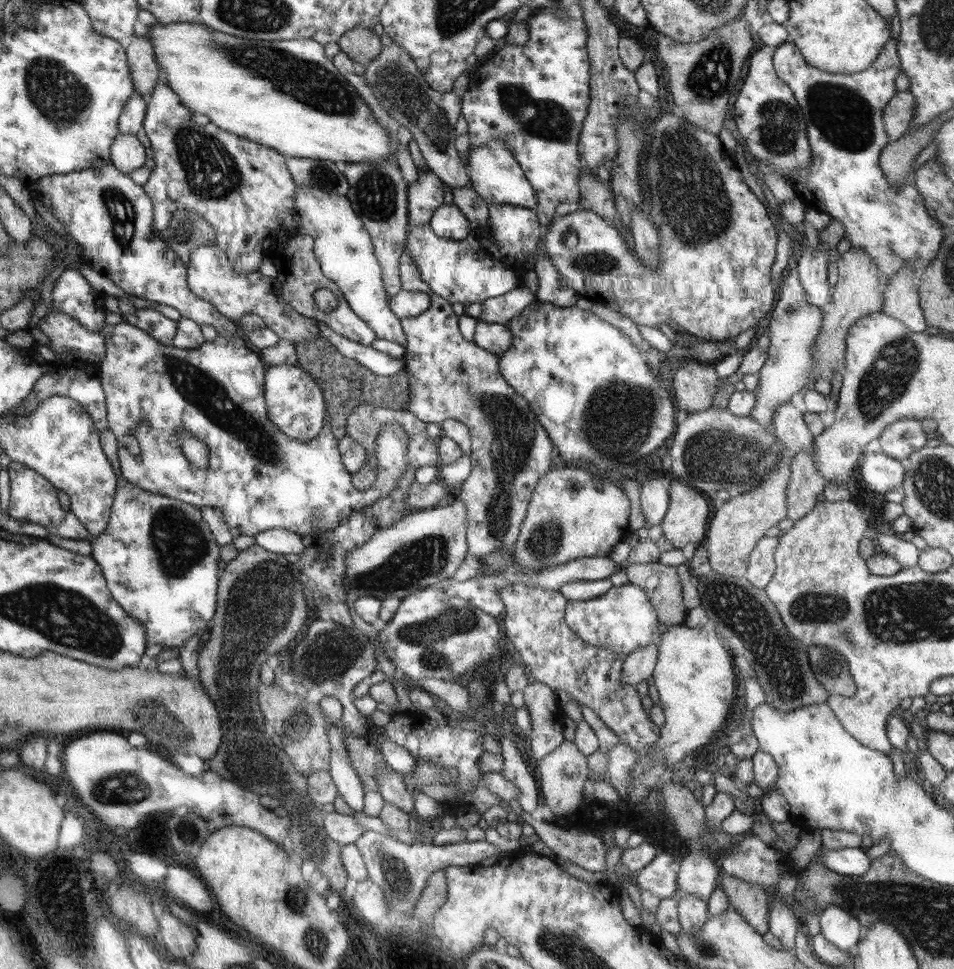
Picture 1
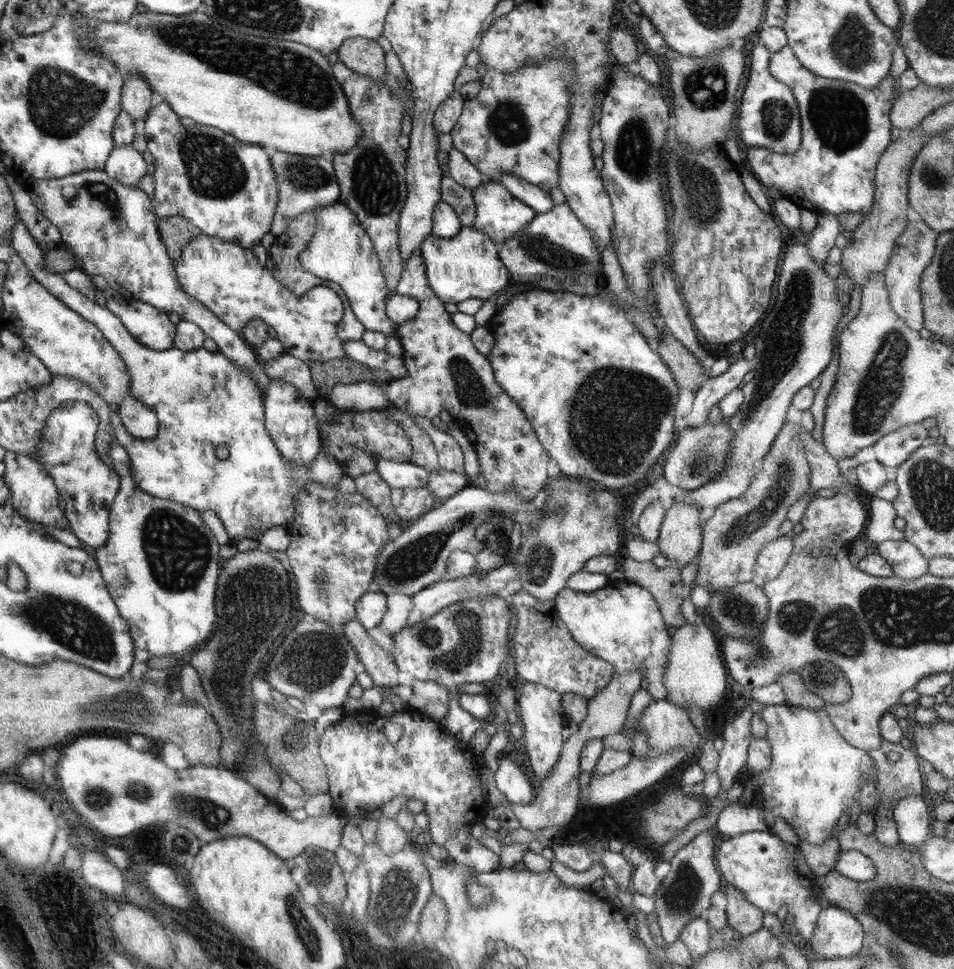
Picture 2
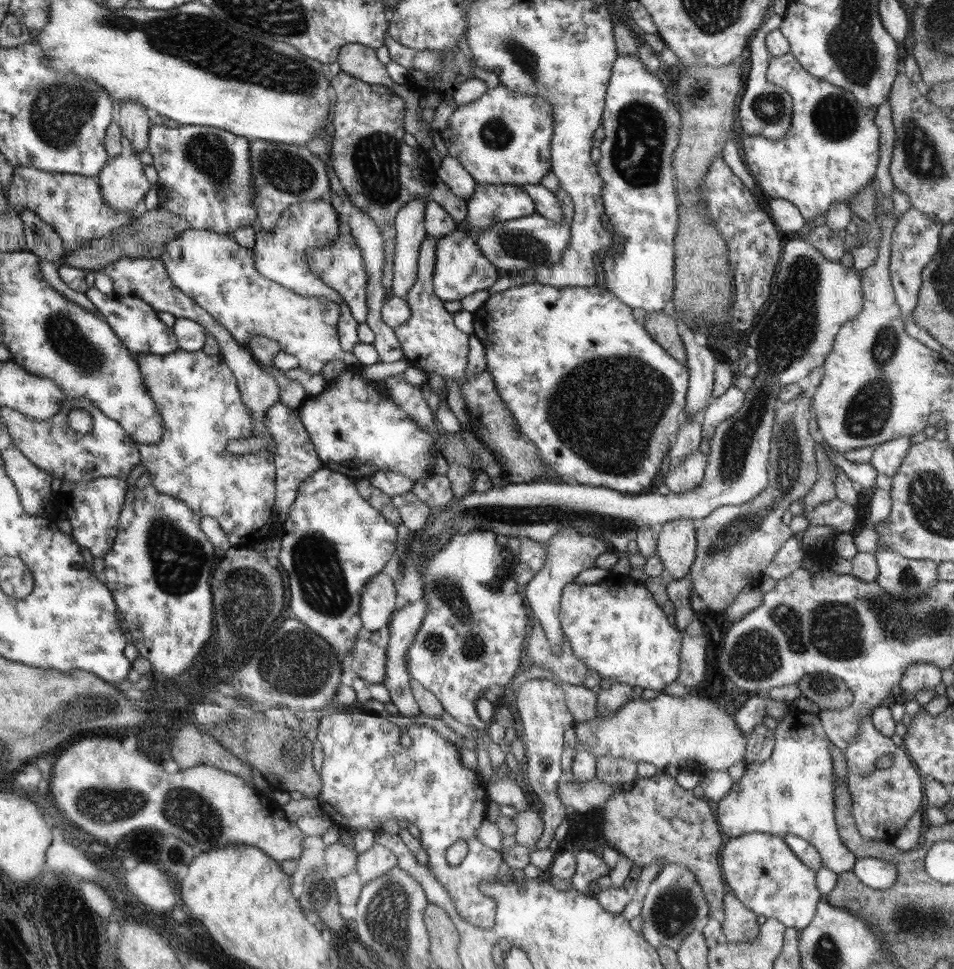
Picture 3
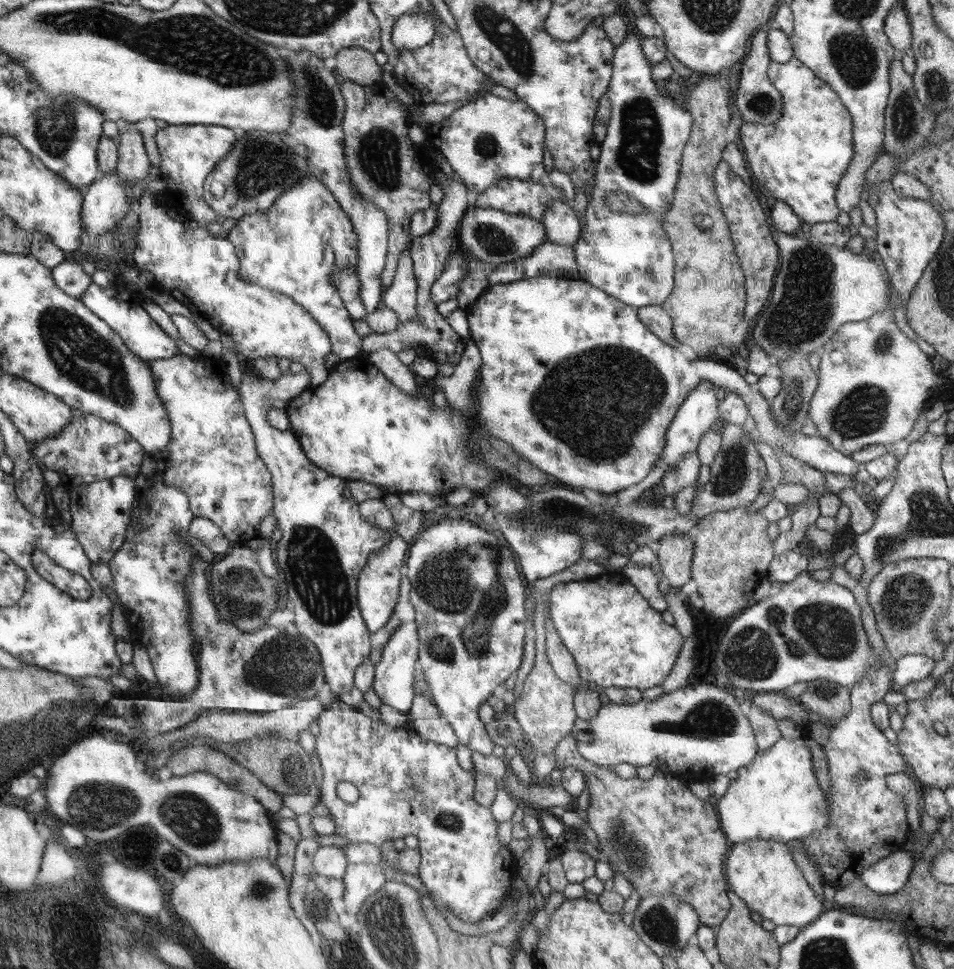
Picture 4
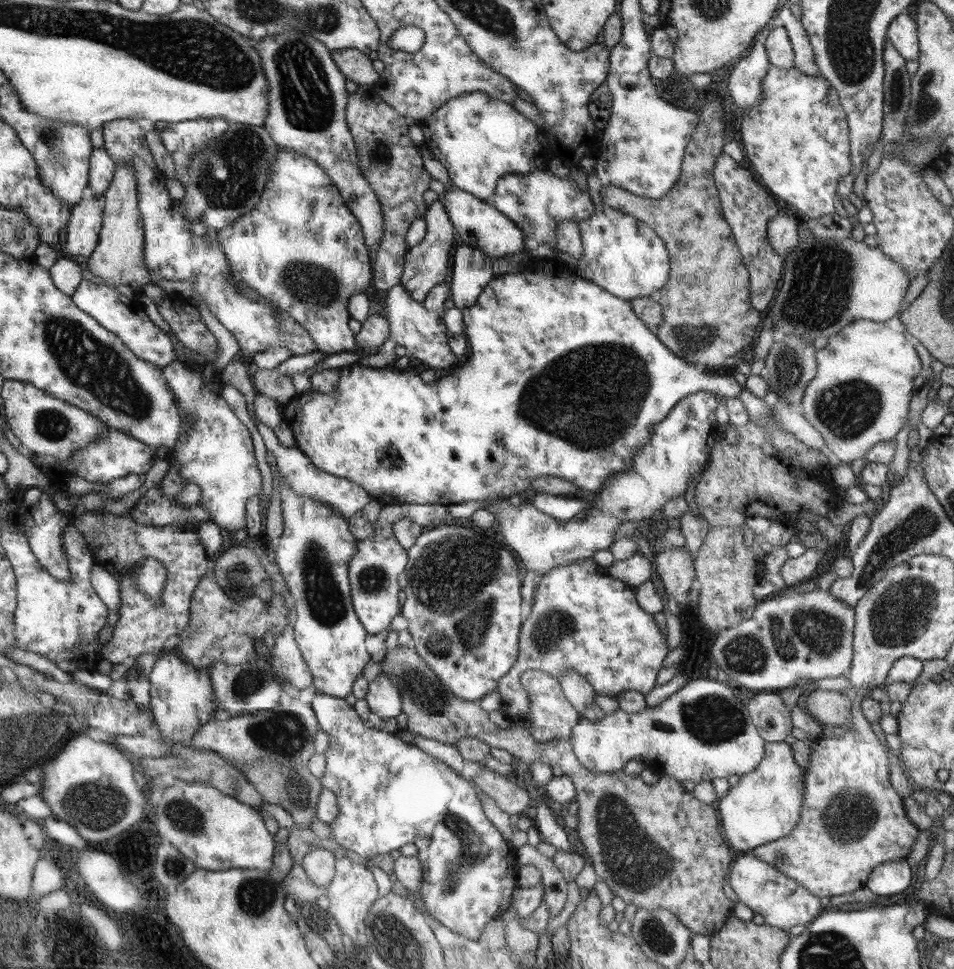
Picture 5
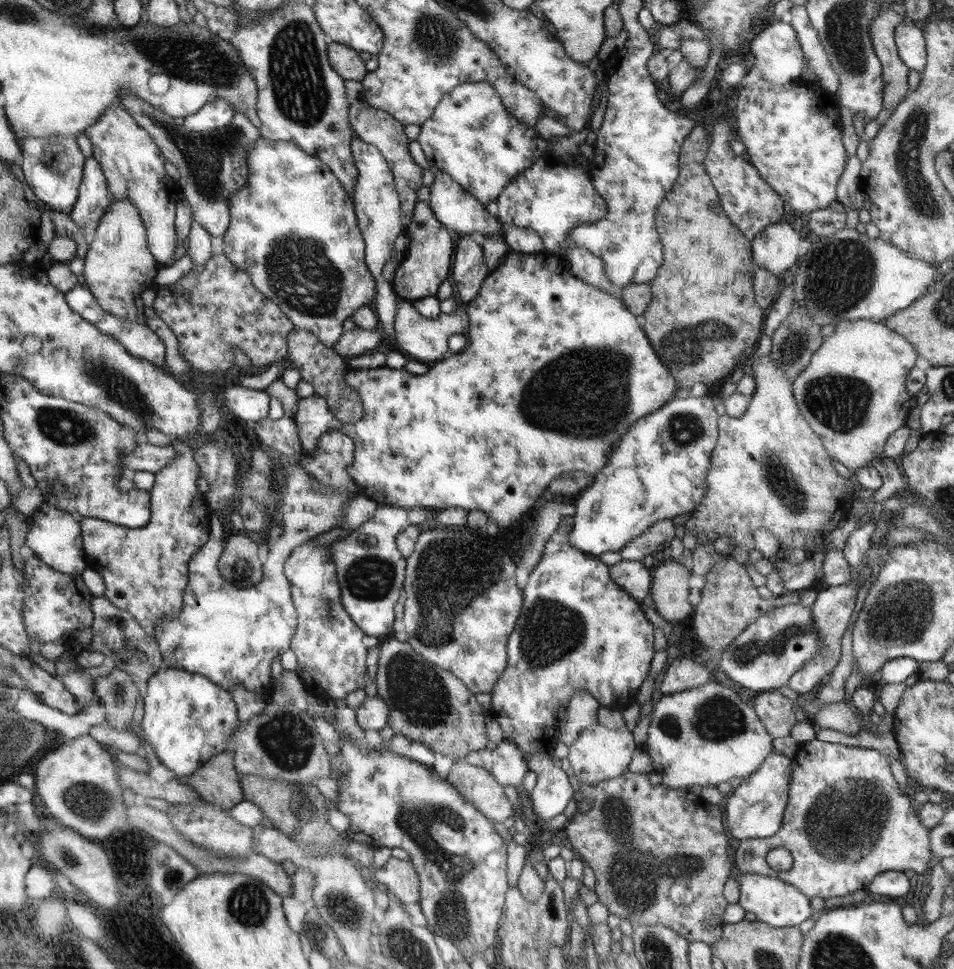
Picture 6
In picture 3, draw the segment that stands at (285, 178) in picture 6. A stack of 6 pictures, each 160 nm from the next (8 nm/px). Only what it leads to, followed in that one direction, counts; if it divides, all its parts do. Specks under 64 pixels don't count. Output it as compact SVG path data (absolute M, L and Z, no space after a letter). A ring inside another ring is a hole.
M323 199L315 201L302 201L296 203L281 216L280 220L273 226L273 229L262 229L255 232L255 244L253 256L256 267L262 276L268 280L277 281L287 289L293 290L300 296L321 296L326 300L332 300L338 305L340 319L337 322L337 331L339 332L341 347L346 352L357 346L358 336L356 336L357 319L353 313L348 310L349 306L344 302L343 296L337 289L330 288L313 269L309 267L309 250L312 248L324 248L332 244L342 233L343 224L337 210L331 203Z

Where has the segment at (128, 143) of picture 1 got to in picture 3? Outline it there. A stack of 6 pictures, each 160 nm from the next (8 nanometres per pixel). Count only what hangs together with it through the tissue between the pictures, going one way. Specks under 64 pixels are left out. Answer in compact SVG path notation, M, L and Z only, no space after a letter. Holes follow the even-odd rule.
M119 155L116 158L110 158L108 166L101 171L97 179L100 181L100 187L102 188L102 193L104 193L105 200L110 202L110 207L116 213L136 212L136 206L139 206L138 202L150 190L150 182L146 180L146 176L142 172L142 164L140 164L140 160L136 158L136 155Z

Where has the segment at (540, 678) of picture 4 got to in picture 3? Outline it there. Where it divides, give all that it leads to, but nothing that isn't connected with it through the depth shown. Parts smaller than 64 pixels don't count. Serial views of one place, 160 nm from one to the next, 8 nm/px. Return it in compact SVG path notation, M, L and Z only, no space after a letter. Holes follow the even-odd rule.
M529 679L517 688L513 697L515 698L514 708L518 710L522 728L524 728L524 746L526 756L526 774L528 784L532 792L536 792L542 800L543 832L537 842L540 850L548 849L548 845L554 839L554 832L560 823L567 816L563 802L558 798L557 790L559 781L562 780L563 768L561 767L561 756L565 750L564 733L575 728L576 720L571 710L566 705L564 692L560 685L547 679Z

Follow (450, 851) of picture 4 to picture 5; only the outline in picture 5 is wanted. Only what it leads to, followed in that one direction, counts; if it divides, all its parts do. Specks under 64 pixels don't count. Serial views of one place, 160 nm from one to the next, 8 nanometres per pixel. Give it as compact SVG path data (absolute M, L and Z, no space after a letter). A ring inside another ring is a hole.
M317 692L311 704L321 721L322 730L330 738L324 753L326 772L321 783L323 789L337 796L339 813L328 824L334 834L333 838L344 848L363 857L390 853L404 844L415 844L422 869L419 894L426 909L432 918L448 930L478 941L486 925L500 918L512 906L518 864L515 848L484 815L482 801L474 783L416 745L402 741L397 733L370 727L343 698Z

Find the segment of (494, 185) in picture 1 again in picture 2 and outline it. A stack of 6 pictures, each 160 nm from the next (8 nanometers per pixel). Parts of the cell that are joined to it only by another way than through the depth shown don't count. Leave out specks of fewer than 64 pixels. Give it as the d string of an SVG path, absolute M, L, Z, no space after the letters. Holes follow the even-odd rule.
M503 172L499 180L494 180L506 187L512 195L527 206L530 206L537 214L549 212L554 207L550 194L539 186L530 184L522 178Z

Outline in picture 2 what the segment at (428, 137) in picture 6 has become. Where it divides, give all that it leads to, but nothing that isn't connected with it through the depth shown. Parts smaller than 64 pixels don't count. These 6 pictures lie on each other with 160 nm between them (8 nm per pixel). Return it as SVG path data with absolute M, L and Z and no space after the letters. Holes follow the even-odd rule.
M553 48L549 58L524 65L510 75L504 75L492 68L487 69L479 79L481 91L474 98L465 99L461 115L449 132L452 136L452 146L466 155L486 181L499 180L499 176L505 172L539 186L550 194L552 188L559 187L559 144L570 116L569 83L574 80L574 65L559 48Z

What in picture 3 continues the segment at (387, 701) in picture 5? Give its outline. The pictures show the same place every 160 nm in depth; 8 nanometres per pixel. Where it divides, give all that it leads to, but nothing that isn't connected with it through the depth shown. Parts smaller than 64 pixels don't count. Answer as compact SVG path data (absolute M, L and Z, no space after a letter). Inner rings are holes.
M422 598L415 603L408 603L399 607L394 613L394 618L390 621L390 640L385 650L385 677L382 685L390 691L390 701L396 705L398 715L414 717L420 714L418 703L415 701L410 688L411 674L407 665L407 654L409 648L415 641L415 635L420 630L424 615L427 611L427 602Z

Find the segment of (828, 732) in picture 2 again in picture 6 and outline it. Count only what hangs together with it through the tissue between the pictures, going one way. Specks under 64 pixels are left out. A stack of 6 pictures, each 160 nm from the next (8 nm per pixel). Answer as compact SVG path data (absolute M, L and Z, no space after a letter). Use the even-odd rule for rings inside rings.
M773 750L750 776L745 776L731 796L726 798L724 814L726 826L734 838L768 839L780 830L784 809L788 802L788 789L792 778L793 759Z

